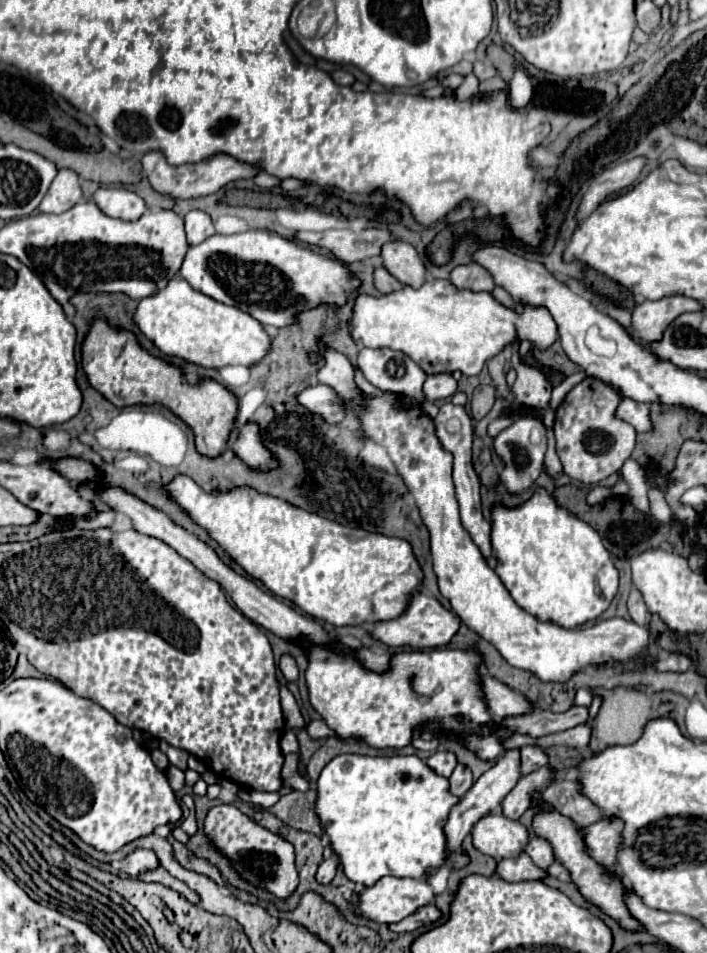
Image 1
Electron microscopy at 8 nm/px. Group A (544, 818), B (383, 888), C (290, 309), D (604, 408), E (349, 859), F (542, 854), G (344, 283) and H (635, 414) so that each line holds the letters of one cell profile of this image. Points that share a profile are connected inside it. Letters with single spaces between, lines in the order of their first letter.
A
B
C G
D
E
F
H

